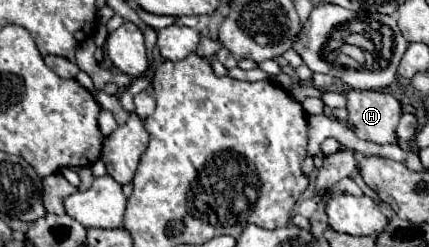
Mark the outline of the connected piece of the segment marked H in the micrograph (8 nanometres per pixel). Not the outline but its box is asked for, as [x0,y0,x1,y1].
[342,89,402,145]

